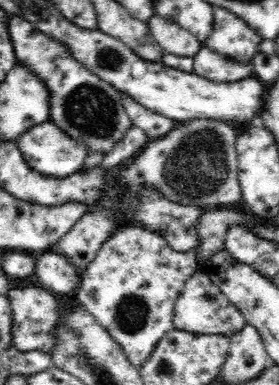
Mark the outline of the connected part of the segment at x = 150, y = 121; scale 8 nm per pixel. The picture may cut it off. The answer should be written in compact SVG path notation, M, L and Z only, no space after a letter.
M121 93L121 98L133 125L143 129L150 140L157 140L175 128L173 119L148 110L147 107L140 105L126 94Z

